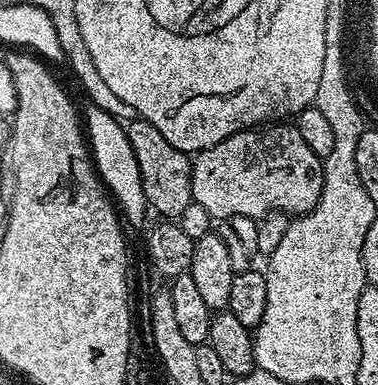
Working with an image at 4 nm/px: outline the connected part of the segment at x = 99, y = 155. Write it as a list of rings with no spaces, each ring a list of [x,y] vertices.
[[[96,105],[88,106],[88,114],[84,116],[84,128],[91,147],[91,155],[94,157],[94,165],[99,176],[106,185],[107,191],[115,200],[125,223],[138,228],[146,220],[146,212],[150,207],[143,192],[142,175],[139,170],[139,162],[136,160],[135,151],[127,138],[123,123],[110,113],[100,109]]]

